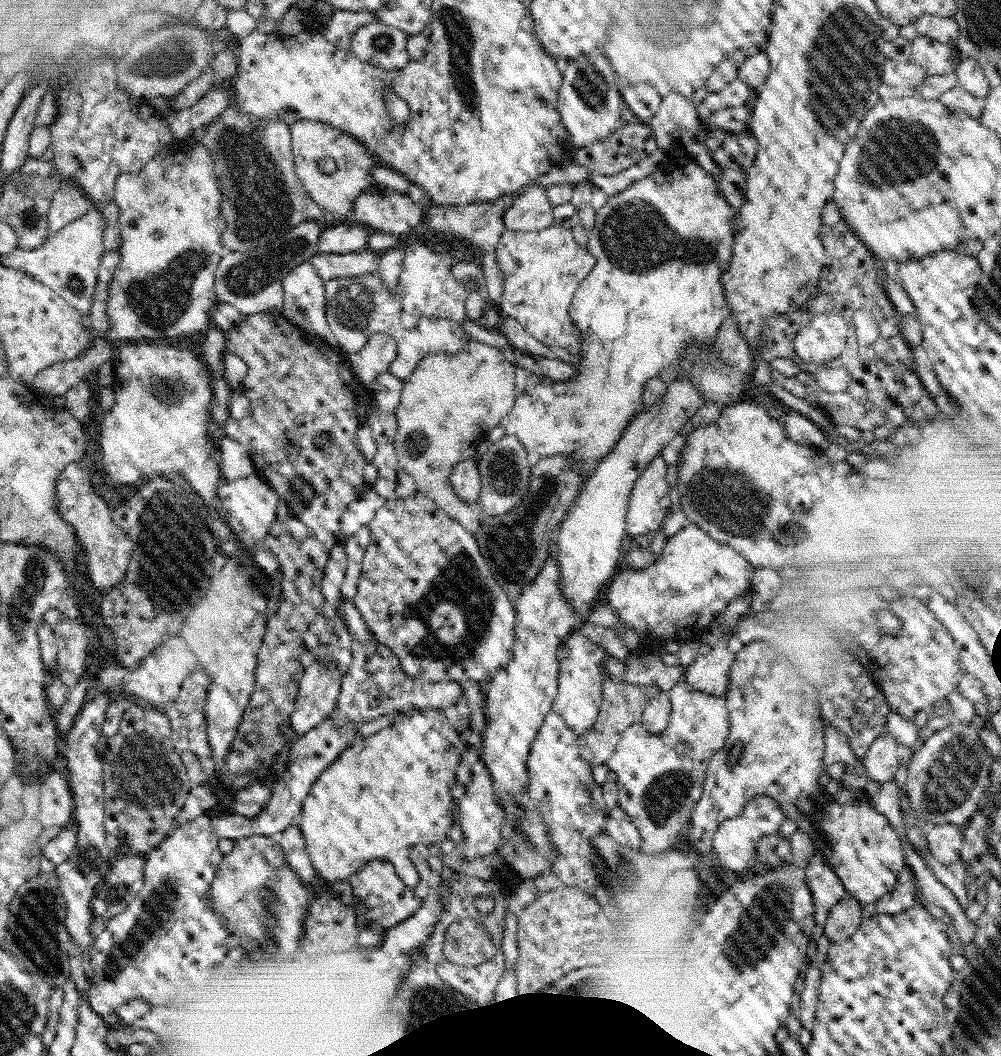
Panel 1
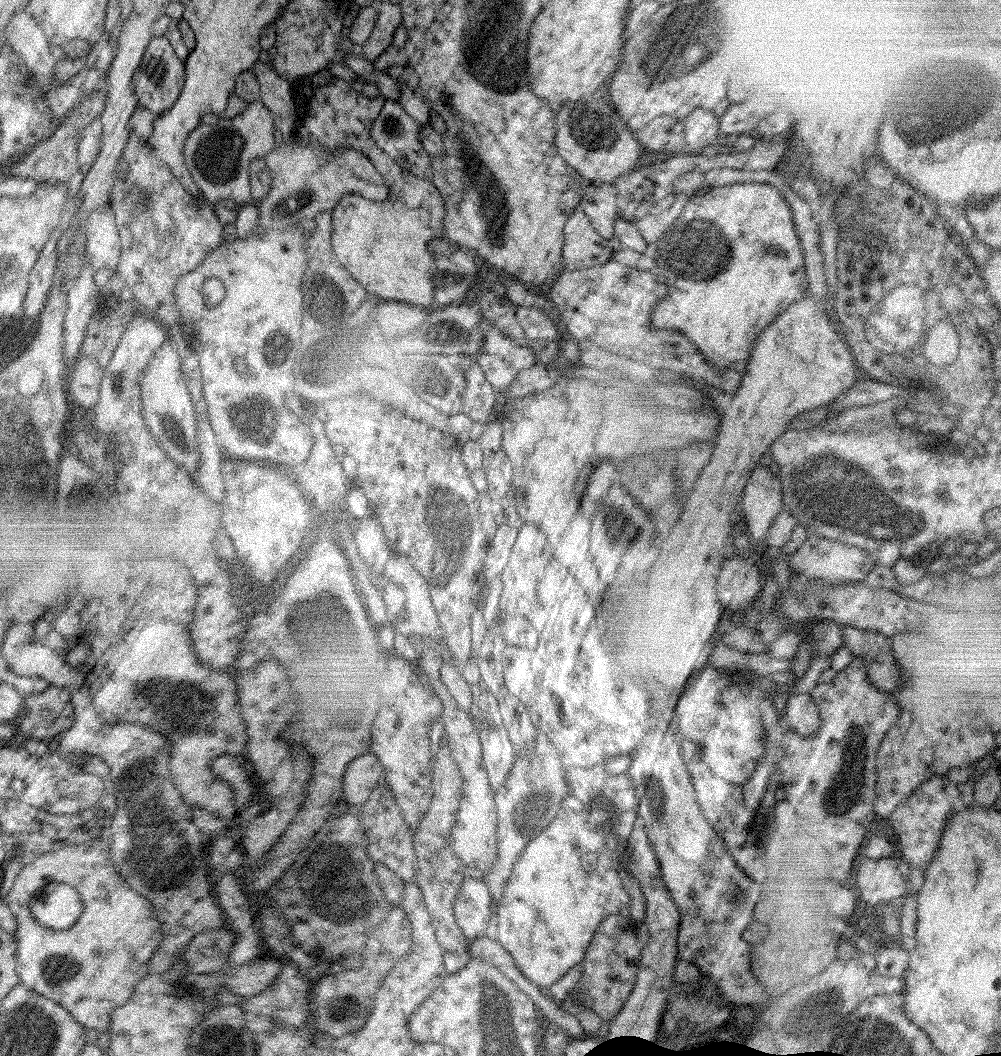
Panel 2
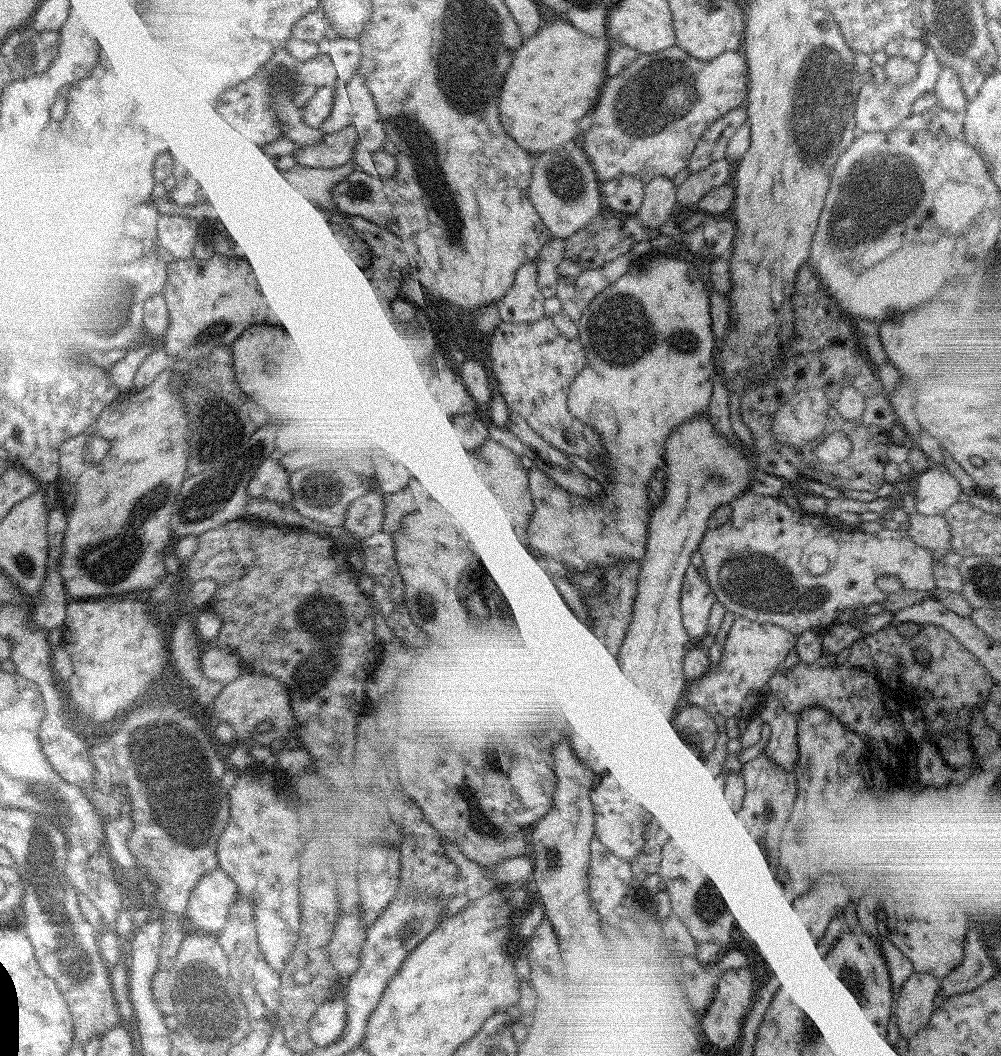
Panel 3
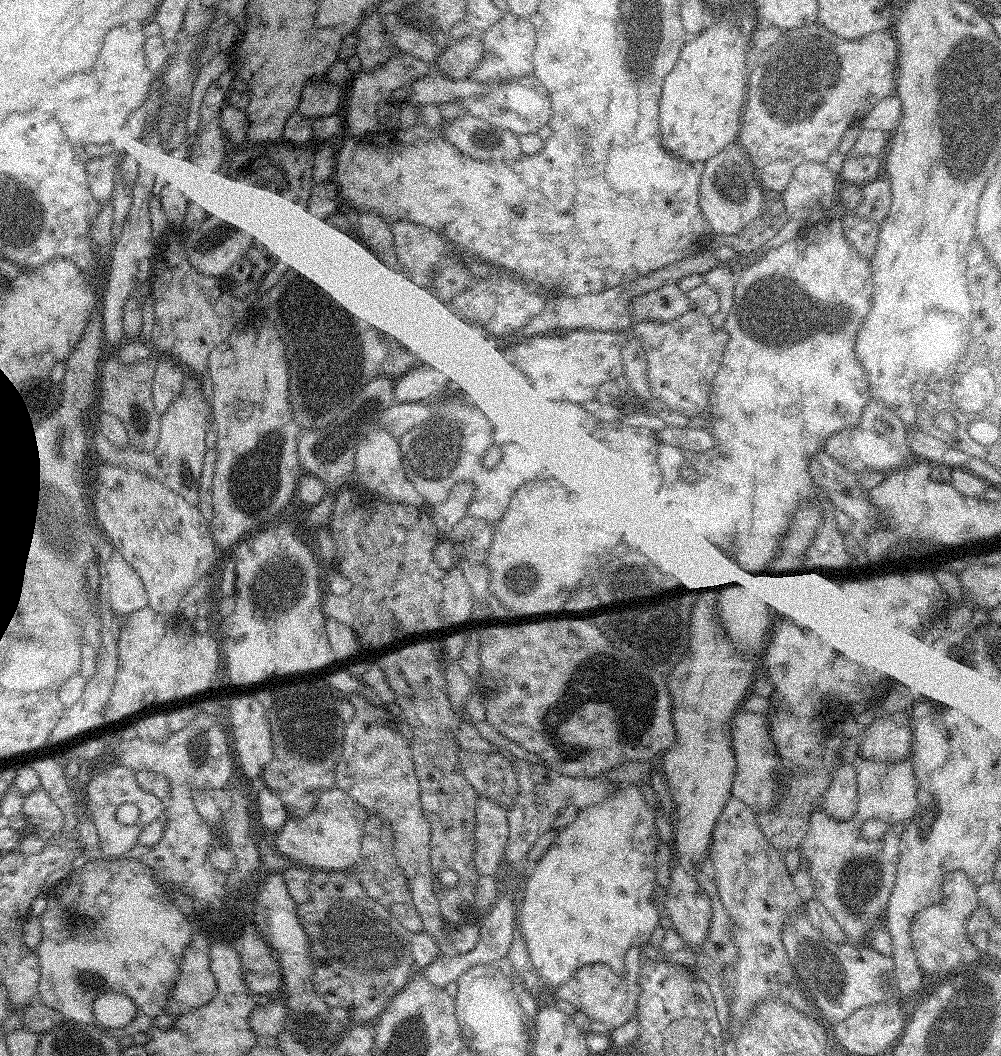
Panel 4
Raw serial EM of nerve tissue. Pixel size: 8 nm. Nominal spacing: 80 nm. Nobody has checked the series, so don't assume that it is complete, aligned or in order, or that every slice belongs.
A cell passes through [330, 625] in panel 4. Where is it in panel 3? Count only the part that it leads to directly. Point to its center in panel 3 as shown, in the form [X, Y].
[220, 665]

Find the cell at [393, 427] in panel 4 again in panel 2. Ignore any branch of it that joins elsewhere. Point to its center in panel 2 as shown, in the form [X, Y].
[454, 331]

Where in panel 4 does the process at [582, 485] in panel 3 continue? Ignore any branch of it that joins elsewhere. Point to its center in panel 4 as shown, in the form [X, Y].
[694, 439]

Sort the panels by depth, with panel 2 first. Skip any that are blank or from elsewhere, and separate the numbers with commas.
2, 3, 1, 4

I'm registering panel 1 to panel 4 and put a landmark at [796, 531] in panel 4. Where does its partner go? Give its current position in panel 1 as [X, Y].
[624, 458]

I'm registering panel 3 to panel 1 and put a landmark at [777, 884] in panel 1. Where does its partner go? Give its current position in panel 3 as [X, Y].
[852, 968]

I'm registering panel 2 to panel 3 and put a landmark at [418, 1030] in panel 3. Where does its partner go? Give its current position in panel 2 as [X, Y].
[546, 922]

